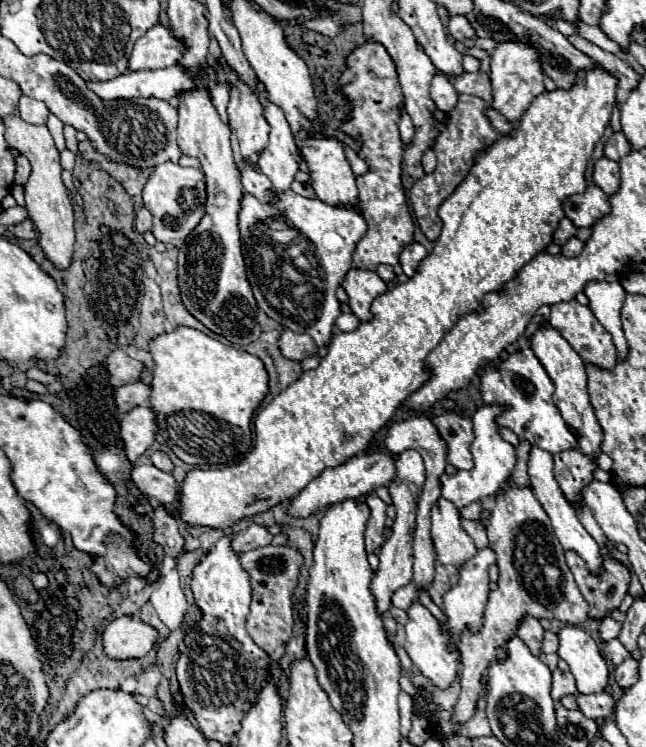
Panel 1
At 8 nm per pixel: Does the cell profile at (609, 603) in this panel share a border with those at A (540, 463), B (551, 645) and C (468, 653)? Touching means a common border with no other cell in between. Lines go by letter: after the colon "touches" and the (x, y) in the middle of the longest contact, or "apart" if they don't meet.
A: touches (585, 562)
B: apart
C: touches (575, 583)

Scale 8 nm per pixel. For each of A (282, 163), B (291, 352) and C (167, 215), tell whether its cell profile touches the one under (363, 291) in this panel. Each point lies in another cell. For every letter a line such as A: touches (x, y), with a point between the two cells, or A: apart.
A: apart
B: apart
C: apart

